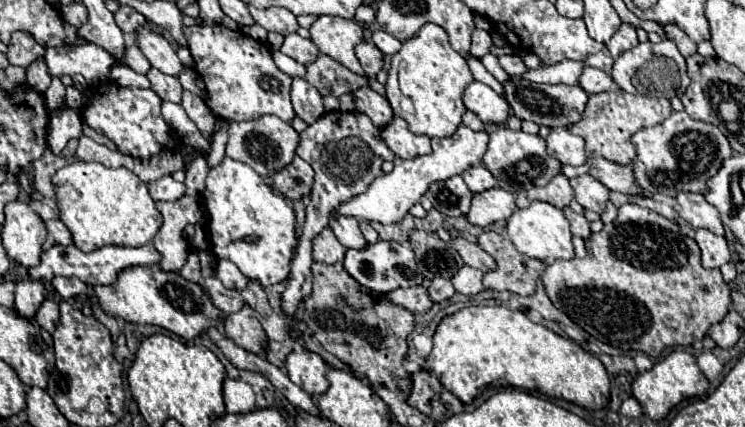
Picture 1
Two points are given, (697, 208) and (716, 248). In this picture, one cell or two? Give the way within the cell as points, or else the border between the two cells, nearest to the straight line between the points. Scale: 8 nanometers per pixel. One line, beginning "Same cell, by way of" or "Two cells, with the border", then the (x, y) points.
Two cells, with the border (696, 230), (700, 228), (705, 228), (715, 233), (715, 235), (725, 237)

